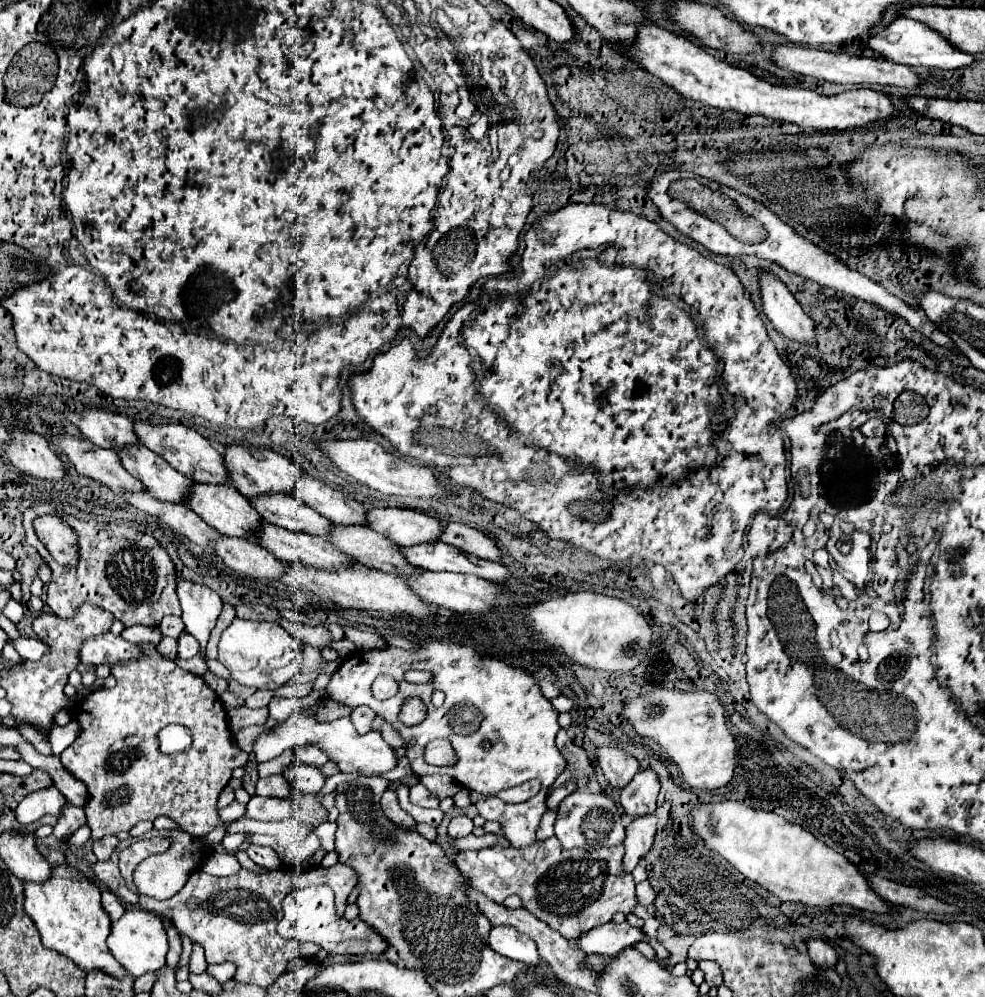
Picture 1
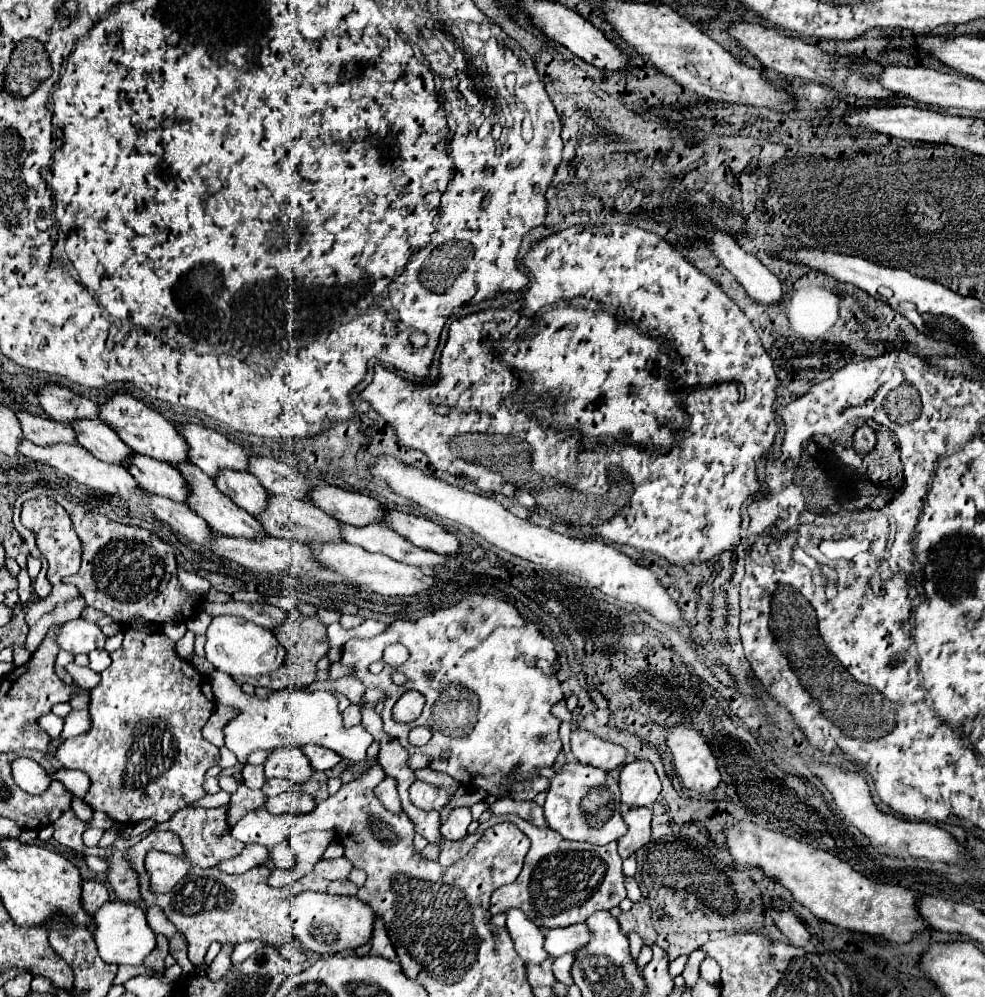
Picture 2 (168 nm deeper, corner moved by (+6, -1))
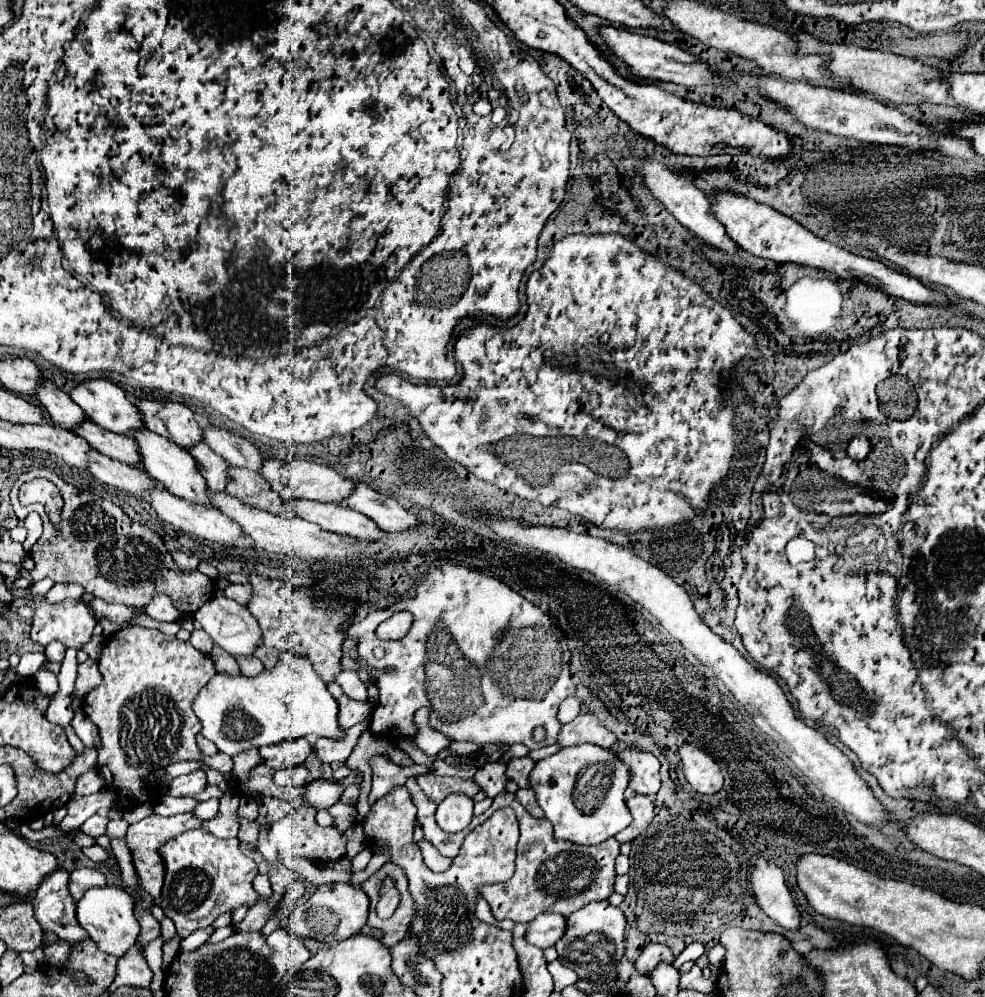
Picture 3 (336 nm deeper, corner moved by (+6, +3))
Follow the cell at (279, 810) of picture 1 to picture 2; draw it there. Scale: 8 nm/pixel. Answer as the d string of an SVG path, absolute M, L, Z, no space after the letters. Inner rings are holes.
M289 790L289 792L283 792L275 798L267 798L263 808L271 814L307 814L315 808L315 802L305 792Z

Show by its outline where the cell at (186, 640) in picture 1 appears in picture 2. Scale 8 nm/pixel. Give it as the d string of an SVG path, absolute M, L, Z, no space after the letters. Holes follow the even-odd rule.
M169 622L169 624L161 626L161 632L165 636L169 636L173 642L179 642L187 634L187 626L183 622Z

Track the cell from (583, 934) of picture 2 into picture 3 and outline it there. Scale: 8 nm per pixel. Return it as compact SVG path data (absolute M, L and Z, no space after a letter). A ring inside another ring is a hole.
M539 914L535 920L527 924L529 942L533 942L539 948L549 948L561 934L565 932L565 918L561 914Z

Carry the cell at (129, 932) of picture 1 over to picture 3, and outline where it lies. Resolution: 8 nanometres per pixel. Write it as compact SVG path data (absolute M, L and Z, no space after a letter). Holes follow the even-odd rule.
M121 886L89 888L77 902L77 920L87 930L97 948L113 956L125 954L125 950L129 950L129 946L133 946L139 936L139 924L133 914L133 898Z

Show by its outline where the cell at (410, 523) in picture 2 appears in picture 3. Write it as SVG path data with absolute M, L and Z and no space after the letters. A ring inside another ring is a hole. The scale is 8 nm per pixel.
M355 482L353 492L345 498L351 510L357 510L371 518L385 532L403 532L417 526L417 518L401 508L393 498L373 490L363 482Z

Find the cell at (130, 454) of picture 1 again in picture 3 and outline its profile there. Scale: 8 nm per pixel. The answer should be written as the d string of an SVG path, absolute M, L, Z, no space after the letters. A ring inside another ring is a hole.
M47 378L37 386L35 398L39 400L39 404L47 408L51 420L65 430L71 430L77 422L85 420L85 414L81 414L81 408L75 406L71 398Z

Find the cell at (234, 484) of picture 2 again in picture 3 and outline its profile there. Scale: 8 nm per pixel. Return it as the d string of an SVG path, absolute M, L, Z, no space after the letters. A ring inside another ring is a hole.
M199 442L197 446L191 446L187 452L195 458L197 468L201 470L207 484L213 486L213 490L225 490L225 482L227 482L225 460L221 456L213 454L213 450L209 450L209 446L203 442Z

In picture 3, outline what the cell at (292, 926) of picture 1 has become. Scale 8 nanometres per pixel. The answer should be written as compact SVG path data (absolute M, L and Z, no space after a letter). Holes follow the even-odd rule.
M333 882L333 884L321 884L317 886L315 894L301 906L297 906L289 916L289 928L303 938L315 938L325 944L335 944L335 940L345 940L367 924L367 912L369 912L369 898L367 894L353 884L347 882Z

